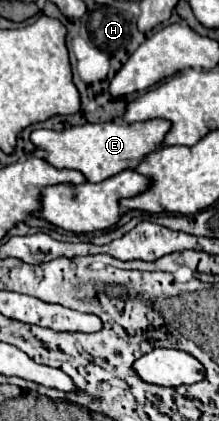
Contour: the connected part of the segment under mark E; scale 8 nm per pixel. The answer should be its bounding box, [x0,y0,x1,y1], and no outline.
[31,119,171,183]

